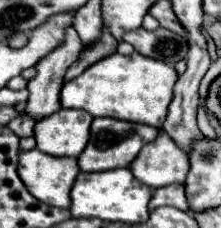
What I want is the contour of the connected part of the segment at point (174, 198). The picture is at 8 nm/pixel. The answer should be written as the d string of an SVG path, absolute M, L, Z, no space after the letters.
M174 183L174 185L166 185L166 187L156 189L152 193L152 203L148 207L152 211L152 209L162 207L162 205L170 205L170 207L176 207L180 211L190 211L190 205L188 205L186 195L184 195L184 185Z

